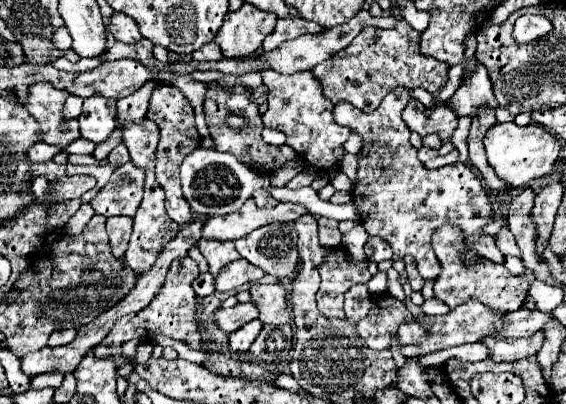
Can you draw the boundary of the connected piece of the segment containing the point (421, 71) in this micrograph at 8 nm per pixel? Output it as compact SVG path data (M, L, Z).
M398 17L396 27L392 29L364 27L364 31L360 31L360 35L356 35L356 39L346 49L332 55L332 59L316 65L312 73L320 81L322 93L334 105L348 101L350 105L354 105L364 113L372 113L374 109L378 109L380 101L396 87L406 89L422 87L428 93L438 95L438 91L448 81L448 67L446 63L424 57L420 53L418 39L420 33L412 29L410 23L402 17Z

